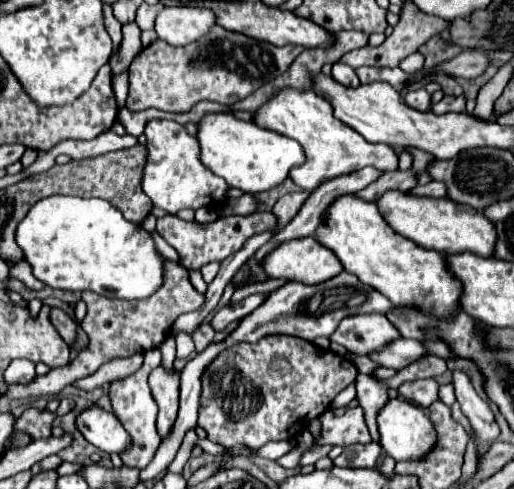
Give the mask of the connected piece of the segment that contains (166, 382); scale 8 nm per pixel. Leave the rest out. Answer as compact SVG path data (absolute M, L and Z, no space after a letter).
M156 367L150 373L148 383L152 397L158 403L158 421L156 421L158 435L168 437L178 417L178 385L180 385L178 371L168 373L162 367Z

